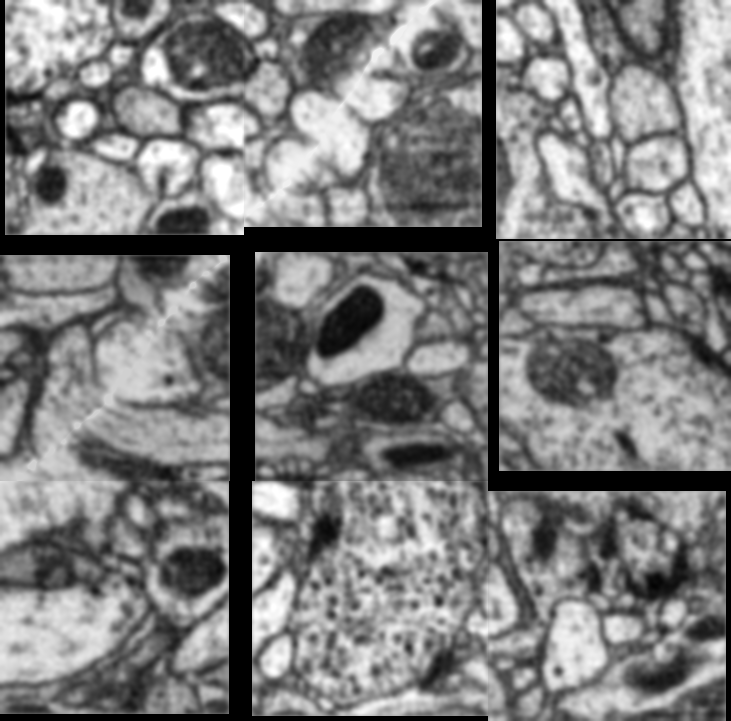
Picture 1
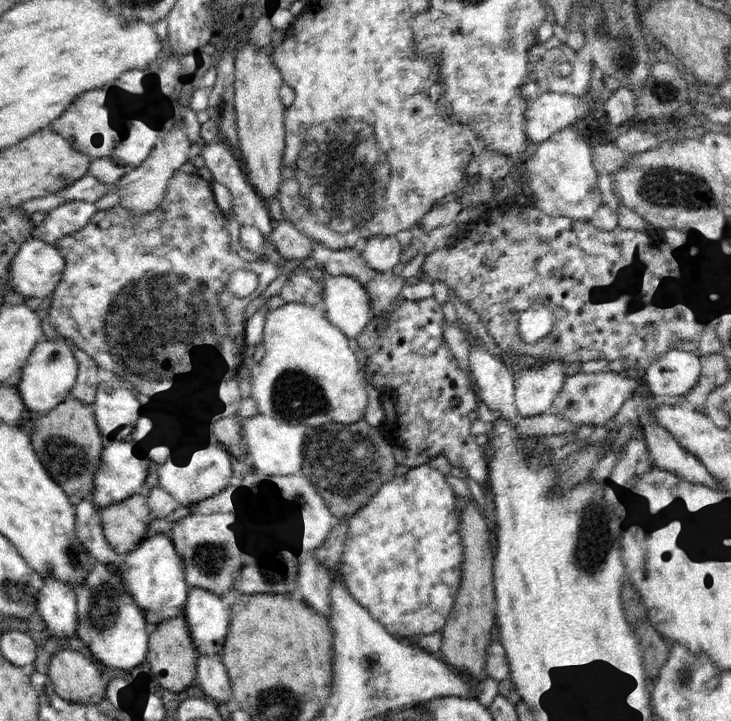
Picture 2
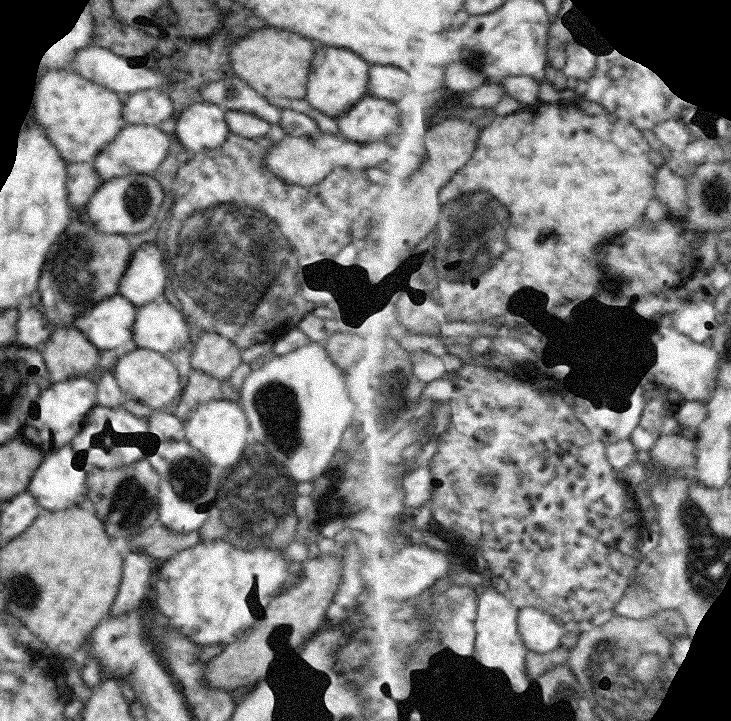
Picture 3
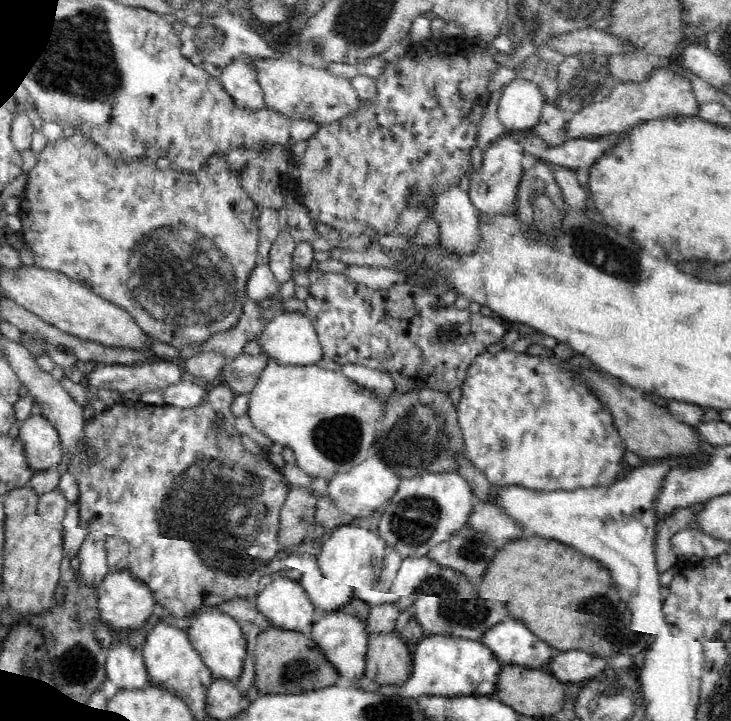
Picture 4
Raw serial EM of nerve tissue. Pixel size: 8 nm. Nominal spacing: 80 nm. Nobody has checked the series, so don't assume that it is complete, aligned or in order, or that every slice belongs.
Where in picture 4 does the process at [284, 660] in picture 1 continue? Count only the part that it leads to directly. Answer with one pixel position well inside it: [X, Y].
[521, 103]

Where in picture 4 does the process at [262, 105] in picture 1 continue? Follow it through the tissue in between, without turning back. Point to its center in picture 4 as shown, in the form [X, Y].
[388, 659]

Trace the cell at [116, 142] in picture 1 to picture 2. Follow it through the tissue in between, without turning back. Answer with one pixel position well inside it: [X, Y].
[212, 677]

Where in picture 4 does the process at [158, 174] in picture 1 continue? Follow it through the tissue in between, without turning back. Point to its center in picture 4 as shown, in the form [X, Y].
[512, 643]

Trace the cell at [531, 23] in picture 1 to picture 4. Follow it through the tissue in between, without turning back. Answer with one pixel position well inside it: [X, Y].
[124, 666]

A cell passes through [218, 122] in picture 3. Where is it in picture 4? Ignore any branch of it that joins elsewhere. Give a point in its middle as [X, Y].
[125, 603]

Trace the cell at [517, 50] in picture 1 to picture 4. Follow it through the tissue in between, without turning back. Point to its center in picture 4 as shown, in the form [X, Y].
[171, 664]

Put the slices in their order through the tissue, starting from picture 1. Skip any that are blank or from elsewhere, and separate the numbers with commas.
1, 3, 2, 4

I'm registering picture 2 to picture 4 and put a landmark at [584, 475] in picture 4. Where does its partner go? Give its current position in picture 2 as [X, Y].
[393, 620]

